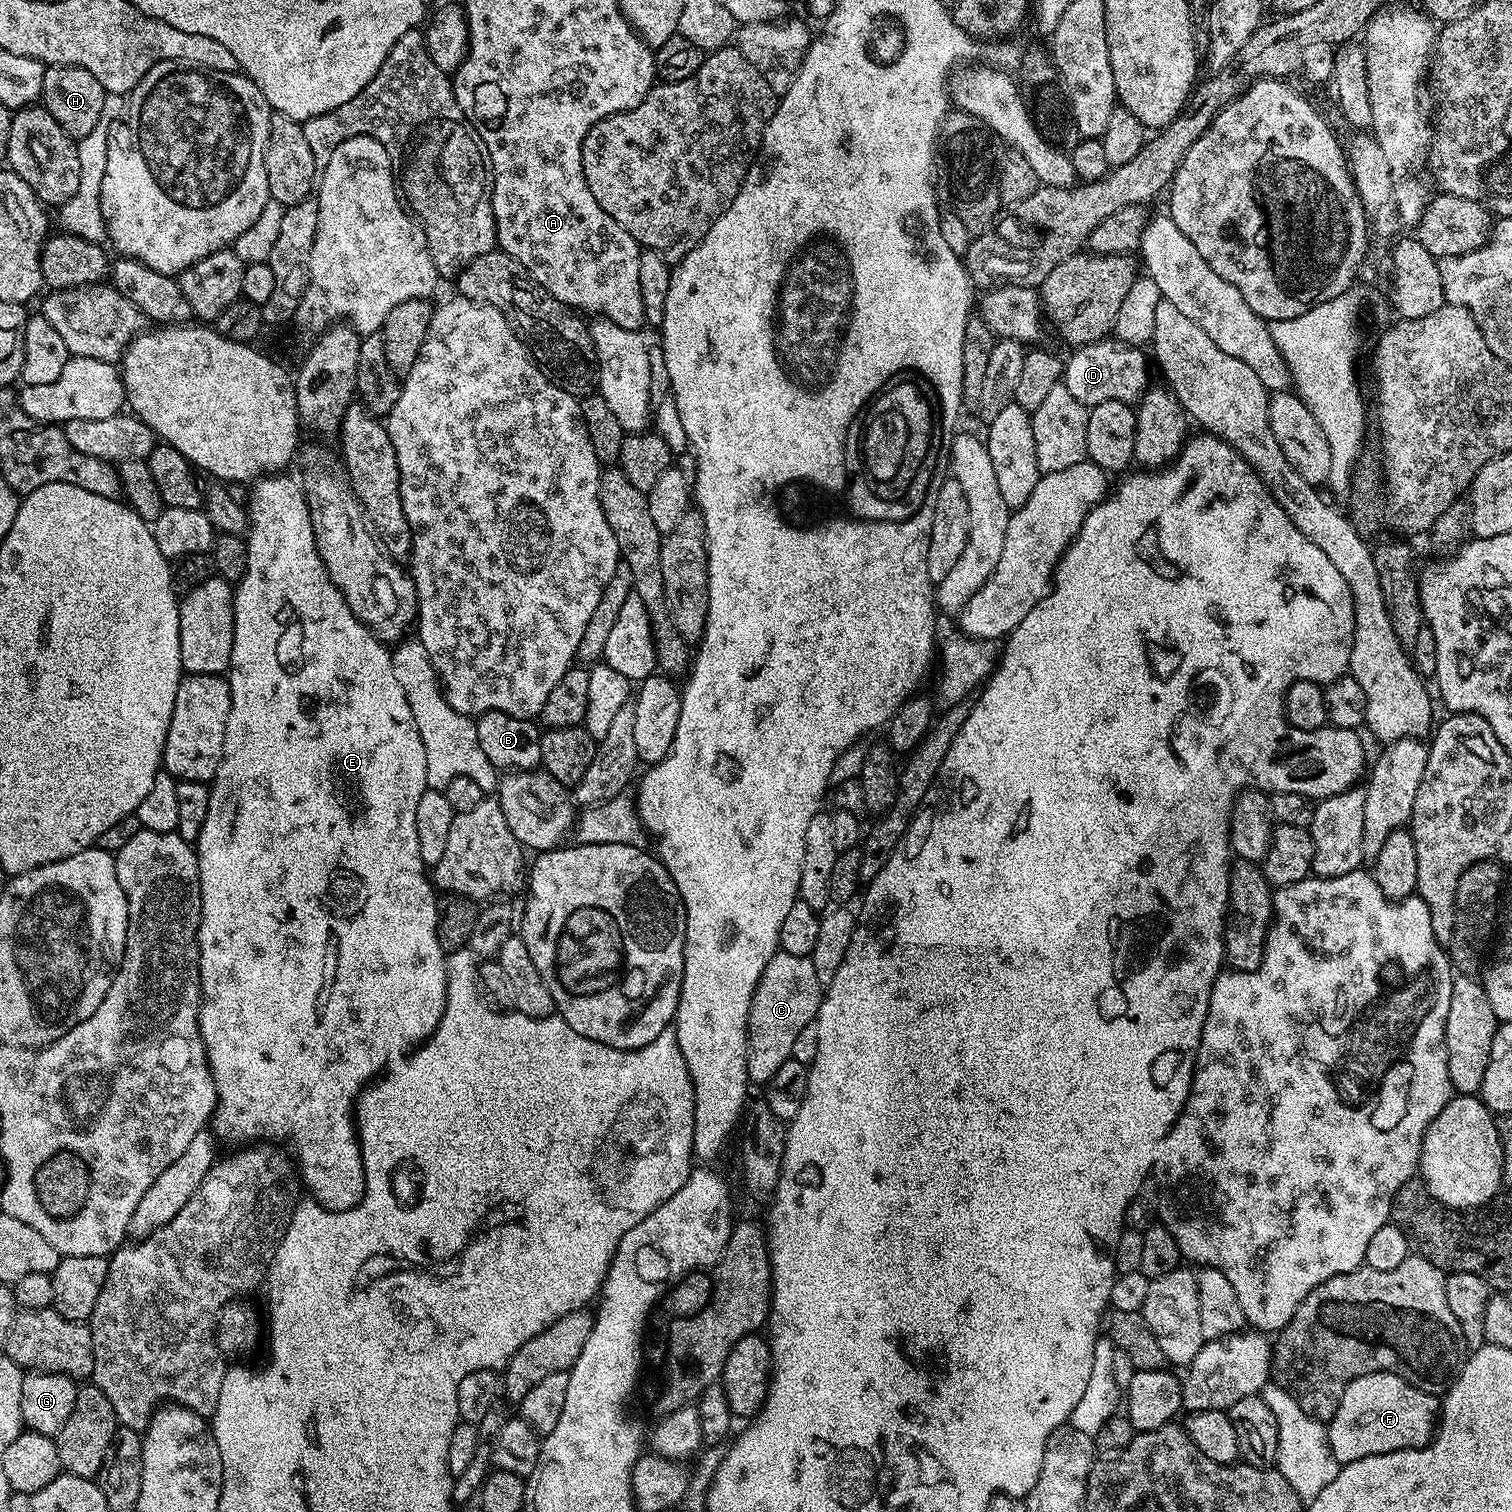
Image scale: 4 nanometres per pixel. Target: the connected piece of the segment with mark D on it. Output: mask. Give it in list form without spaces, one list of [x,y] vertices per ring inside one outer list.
[[[1105,338],[1092,344],[1079,345],[1073,352],[1076,353],[1064,360],[1062,382],[1074,398],[1089,408],[1112,400],[1133,405],[1150,387],[1149,357],[1144,357],[1139,347],[1132,347],[1115,338]]]

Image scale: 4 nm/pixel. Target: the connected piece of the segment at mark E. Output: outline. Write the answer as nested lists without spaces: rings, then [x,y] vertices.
[[[265,474],[259,477],[251,485],[246,505],[248,527],[244,549],[244,573],[240,575],[240,579],[234,588],[234,646],[226,673],[228,689],[230,690],[230,718],[226,722],[226,738],[224,739],[220,765],[215,778],[210,782],[208,809],[204,815],[204,821],[200,824],[198,838],[194,841],[198,874],[200,875],[200,925],[196,935],[196,949],[200,955],[198,961],[198,975],[200,977],[198,1026],[200,1027],[200,1037],[204,1043],[204,1056],[208,1060],[208,1068],[212,1072],[214,1086],[216,1087],[216,1110],[210,1121],[210,1128],[217,1141],[224,1143],[225,1140],[226,1143],[232,1144],[228,1146],[247,1146],[253,1142],[265,1140],[279,1142],[281,1145],[287,1146],[294,1157],[299,1179],[302,1181],[307,1195],[317,1204],[329,1208],[331,1212],[341,1212],[354,1207],[364,1197],[364,1163],[362,1162],[360,1141],[356,1135],[354,1123],[354,1109],[357,1099],[369,1083],[375,1081],[389,1067],[393,1058],[423,1044],[438,1026],[438,1022],[446,1010],[448,962],[436,933],[436,901],[438,896],[434,891],[434,884],[429,873],[428,876],[424,873],[427,872],[426,865],[422,862],[422,854],[418,850],[418,826],[416,825],[418,798],[422,798],[422,794],[428,788],[426,750],[422,746],[422,734],[418,734],[418,726],[414,726],[414,714],[410,714],[410,702],[406,702],[406,694],[402,694],[402,686],[398,686],[398,681],[394,678],[394,666],[392,665],[392,653],[389,645],[385,641],[379,640],[353,614],[350,606],[346,606],[338,586],[334,586],[334,582],[316,549],[314,526],[310,522],[304,489],[297,481],[295,484],[290,477],[284,475],[288,474]]]

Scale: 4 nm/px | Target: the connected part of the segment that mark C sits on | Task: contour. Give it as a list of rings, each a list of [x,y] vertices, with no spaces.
[[[778,950],[766,962],[748,1015],[748,1079],[753,1085],[766,1086],[782,1062],[792,1059],[794,1042],[801,1030],[814,1023],[822,997],[824,988],[818,982],[811,956]]]

